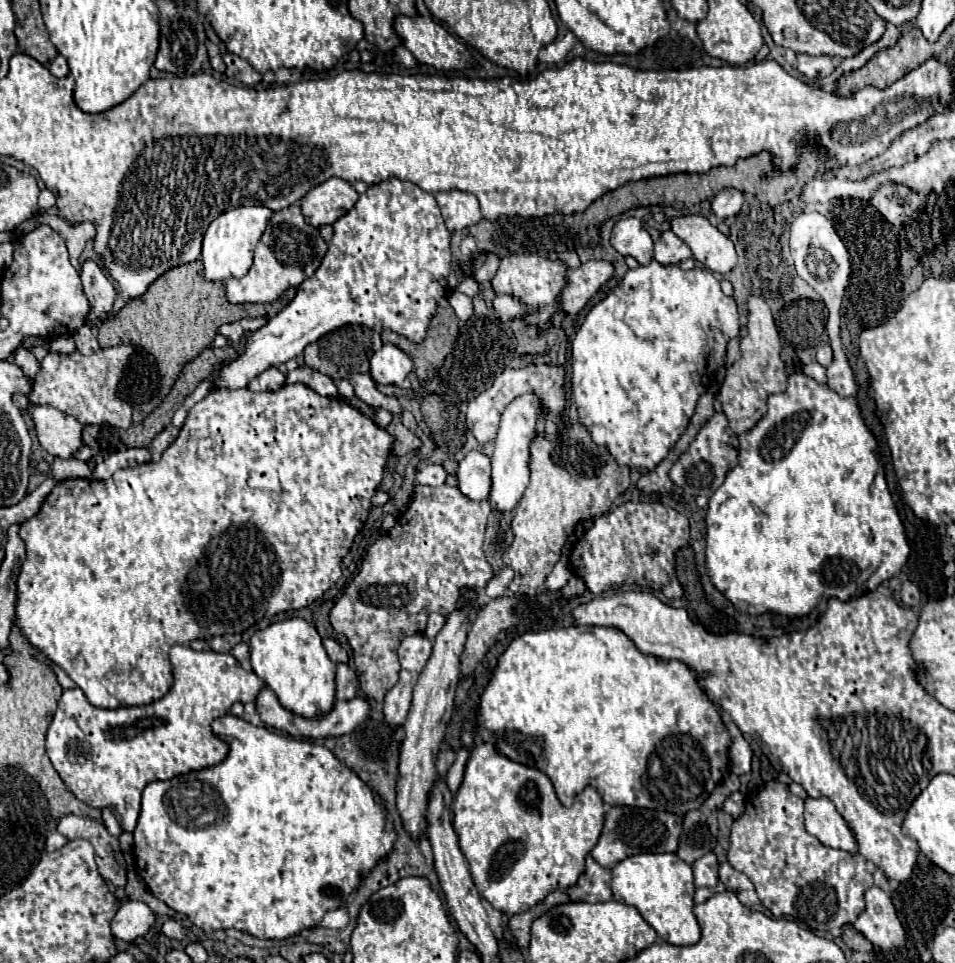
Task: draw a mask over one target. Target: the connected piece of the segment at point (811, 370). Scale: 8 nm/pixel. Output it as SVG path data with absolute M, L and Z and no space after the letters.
M817 361L805 365L803 367L803 373L807 373L809 377L813 377L818 383L827 383L826 368L817 363Z

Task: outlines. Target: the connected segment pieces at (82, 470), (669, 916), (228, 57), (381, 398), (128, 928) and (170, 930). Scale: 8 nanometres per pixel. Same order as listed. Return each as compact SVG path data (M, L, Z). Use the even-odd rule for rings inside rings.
M55 459L51 465L51 475L57 481L65 481L65 479L75 479L75 477L83 477L89 479L91 477L91 469L87 467L85 461L79 459Z
M639 853L623 859L611 869L613 899L635 907L657 935L671 945L693 945L701 937L701 929L693 915L693 873L691 865L675 853Z
M226 52L223 55L223 61L226 65L225 75L232 80L239 81L243 85L255 85L261 81L261 75L239 55Z
M357 373L357 375L351 375L349 377L349 381L351 381L351 385L353 385L353 389L355 389L355 397L357 399L361 399L363 403L367 403L369 407L373 407L373 409L387 409L389 413L399 413L399 401L397 401L397 397L387 397L387 395L383 395L377 387L375 387L375 381L371 379L371 375L361 375L361 373Z
M123 901L111 919L111 933L121 941L145 935L155 921L155 913L141 901Z
M167 919L165 923L163 923L163 927L161 927L161 931L163 931L163 935L167 935L169 939L183 939L185 937L185 929L177 923L177 921L173 921L173 919Z

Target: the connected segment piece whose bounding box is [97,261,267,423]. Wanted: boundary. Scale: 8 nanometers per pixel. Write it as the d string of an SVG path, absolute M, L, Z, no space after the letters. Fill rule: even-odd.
M193 261L187 265L175 267L173 271L167 271L165 275L161 275L161 279L155 279L141 299L127 301L111 321L101 323L97 339L103 349L131 341L135 345L141 345L145 351L149 351L157 359L157 367L161 373L159 395L153 397L149 403L137 405L133 409L133 423L141 423L161 403L161 399L169 393L171 385L175 383L181 367L193 361L203 349L211 347L217 335L217 329L221 325L233 323L245 317L267 317L265 305L229 303L225 297L225 285L221 281L217 283L205 281L203 263Z

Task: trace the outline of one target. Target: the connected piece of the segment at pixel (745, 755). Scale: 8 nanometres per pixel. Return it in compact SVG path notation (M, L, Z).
M715 703L719 715L723 717L725 729L731 737L731 747L729 747L729 759L731 759L731 771L735 775L743 775L751 771L751 747L749 743L743 739L743 733L737 729L737 725L729 719L729 715L725 711L721 711L721 707Z

